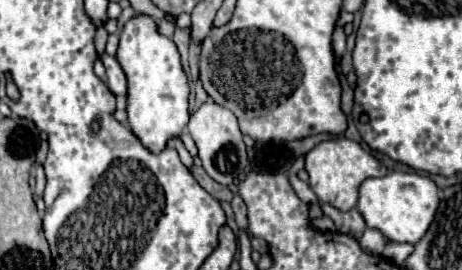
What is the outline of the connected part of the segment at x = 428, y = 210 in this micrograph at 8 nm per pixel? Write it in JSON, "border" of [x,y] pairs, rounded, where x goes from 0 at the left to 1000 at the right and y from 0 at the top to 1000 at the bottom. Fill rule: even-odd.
{"border":[[[842,637],[825,659],[794,659],[777,696],[773,778],[794,822],[794,844],[820,852],[846,896],[903,904],[924,859],[929,830],[950,763],[946,689],[933,659],[885,644],[885,637]]]}

